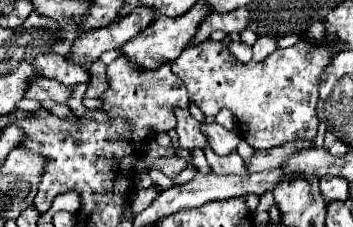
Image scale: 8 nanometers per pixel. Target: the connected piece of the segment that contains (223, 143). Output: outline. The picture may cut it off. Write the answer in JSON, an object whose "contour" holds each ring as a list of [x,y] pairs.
{"contour":[[[203,123],[203,133],[217,155],[227,155],[235,151],[237,143],[241,141],[241,137],[235,131],[229,131],[217,123]]]}

